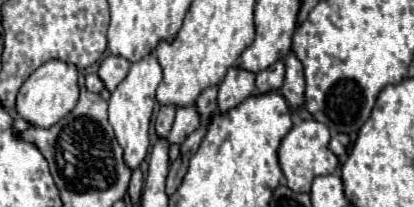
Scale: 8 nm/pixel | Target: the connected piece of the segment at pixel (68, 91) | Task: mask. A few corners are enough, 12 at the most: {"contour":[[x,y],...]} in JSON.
{"contour":[[40,65],[22,85],[16,111],[52,127],[76,107],[78,67]]}

